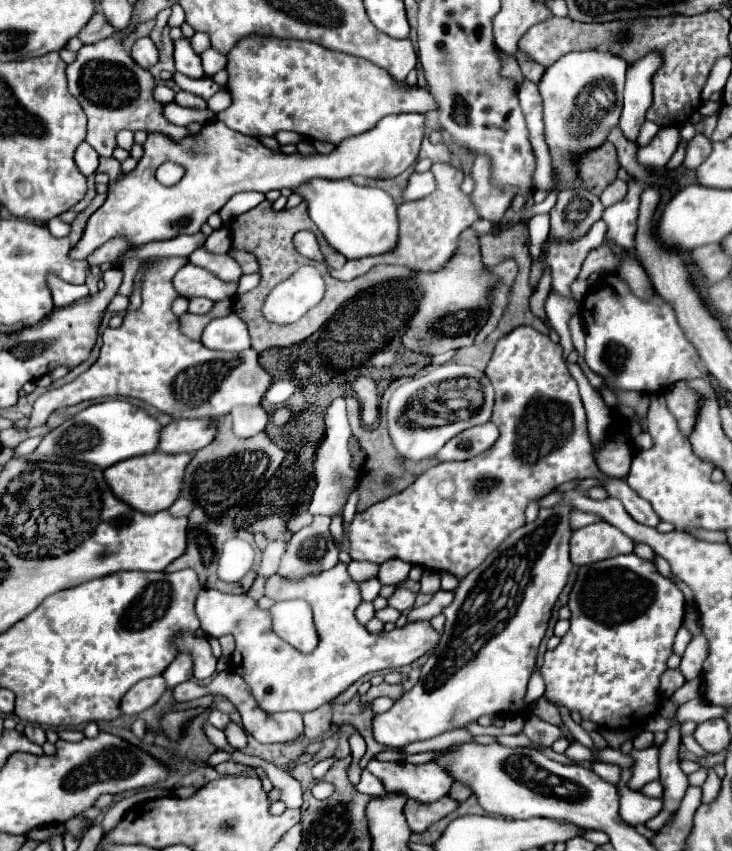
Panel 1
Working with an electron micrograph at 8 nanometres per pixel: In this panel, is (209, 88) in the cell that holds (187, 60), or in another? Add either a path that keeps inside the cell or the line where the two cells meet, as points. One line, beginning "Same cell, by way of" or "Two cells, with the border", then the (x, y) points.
Two cells, with the border (177, 71), (180, 72), (180, 74), (184, 74), (184, 76), (193, 79), (202, 79), (205, 78), (205, 76)

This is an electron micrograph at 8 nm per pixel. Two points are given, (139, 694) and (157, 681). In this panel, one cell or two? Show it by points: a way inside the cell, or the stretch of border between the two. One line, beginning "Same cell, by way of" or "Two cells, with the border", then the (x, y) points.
Same cell, by way of (150, 691)

